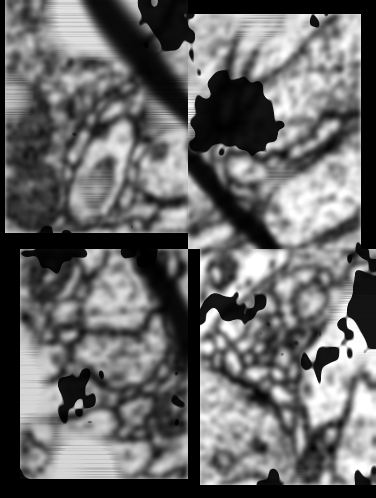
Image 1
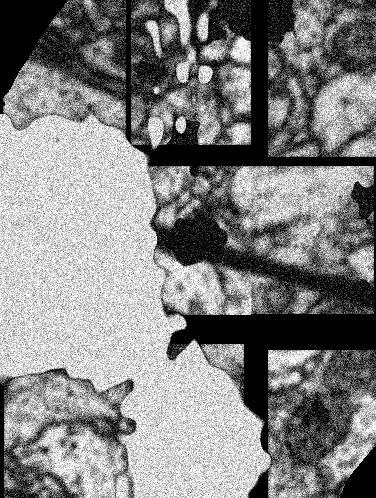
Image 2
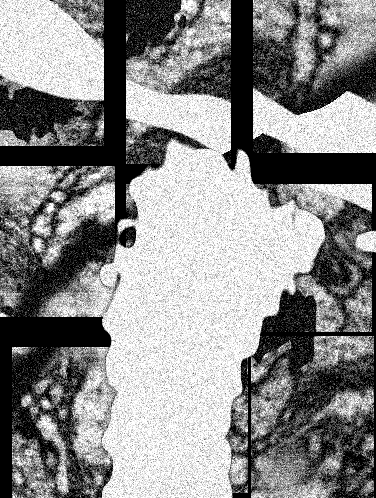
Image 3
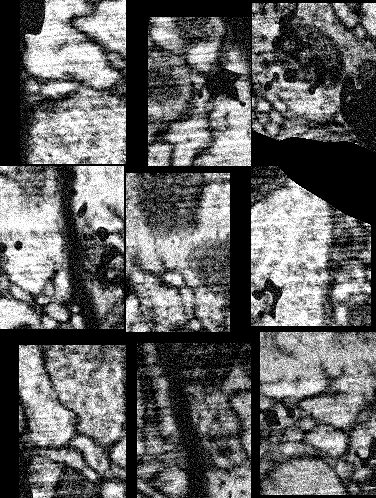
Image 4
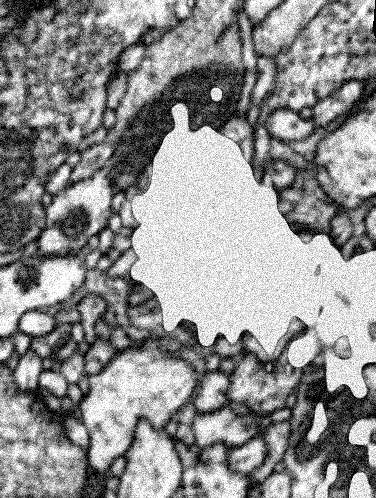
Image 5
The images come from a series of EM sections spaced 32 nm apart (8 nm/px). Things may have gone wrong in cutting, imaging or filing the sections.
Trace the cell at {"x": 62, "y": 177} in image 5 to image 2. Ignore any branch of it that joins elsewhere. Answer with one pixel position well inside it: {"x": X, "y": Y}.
{"x": 287, "y": 379}

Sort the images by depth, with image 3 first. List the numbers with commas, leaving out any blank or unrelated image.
3, 1, 2, 5, 4

